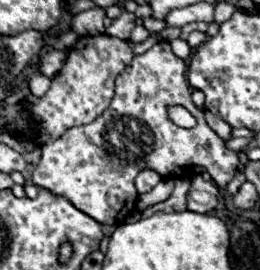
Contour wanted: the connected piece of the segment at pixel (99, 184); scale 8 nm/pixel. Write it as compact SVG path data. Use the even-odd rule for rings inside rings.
M158 41L144 55L136 55L132 63L116 77L114 87L116 93L112 97L112 103L100 117L96 117L88 125L68 129L60 139L42 147L42 159L32 175L34 185L46 187L56 195L66 197L76 209L86 211L92 219L104 225L118 225L136 209L138 193L134 189L134 179L144 169L152 169L160 177L172 179L190 179L206 171L220 189L228 185L228 181L236 173L238 155L224 147L224 141L204 121L204 113L194 107L190 99L190 85L186 79L186 63L172 53L168 41ZM168 105L186 107L196 117L196 127L182 129L174 125L166 113Z

